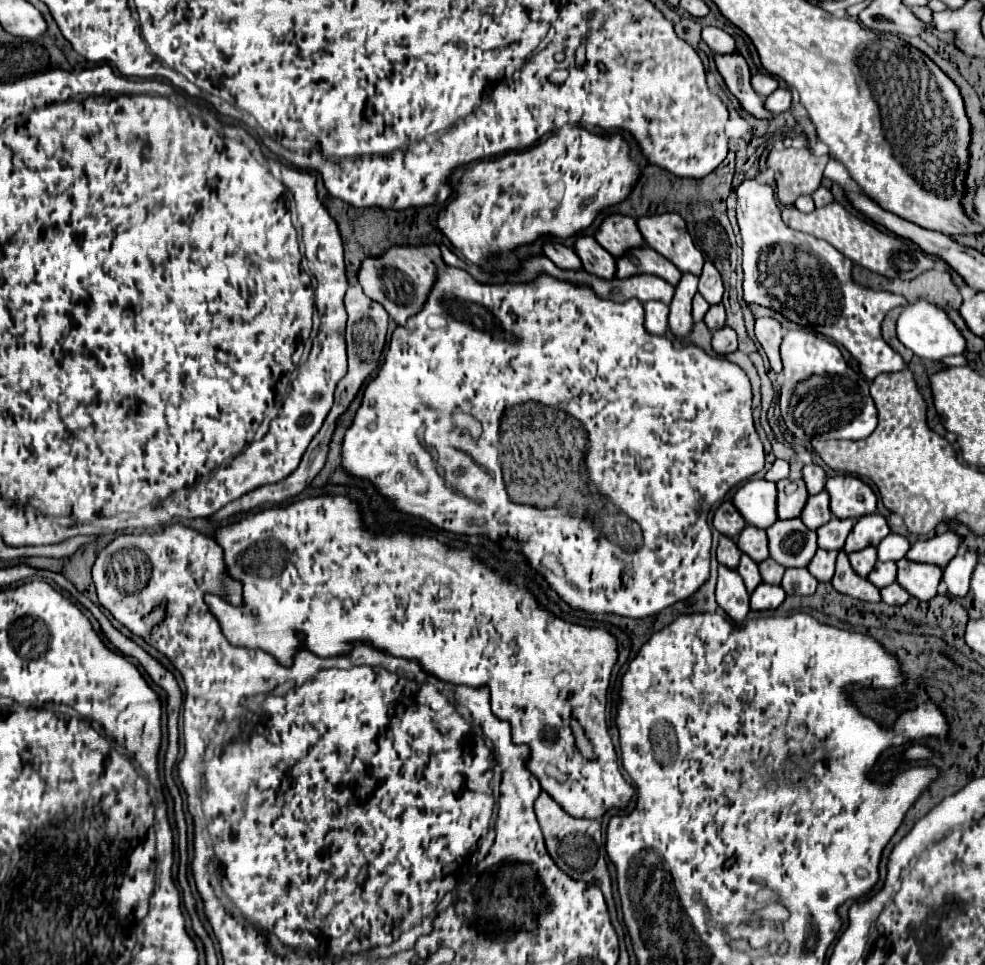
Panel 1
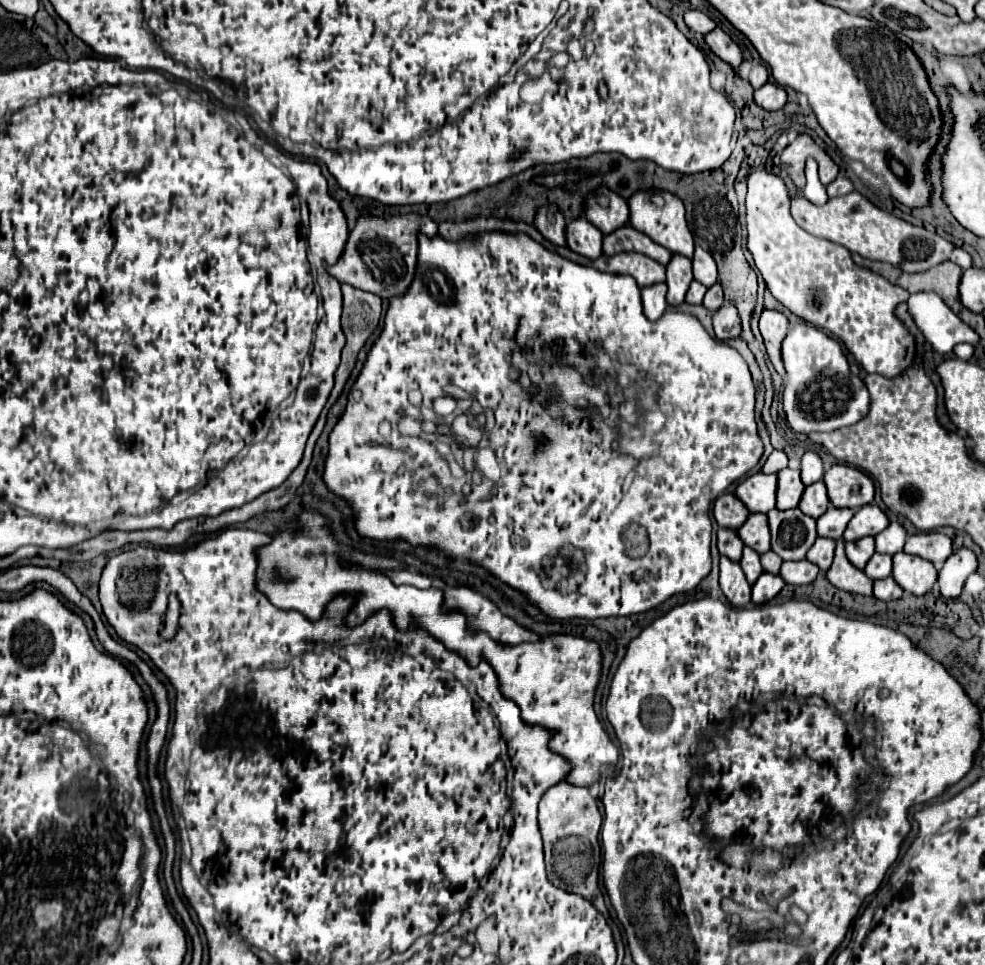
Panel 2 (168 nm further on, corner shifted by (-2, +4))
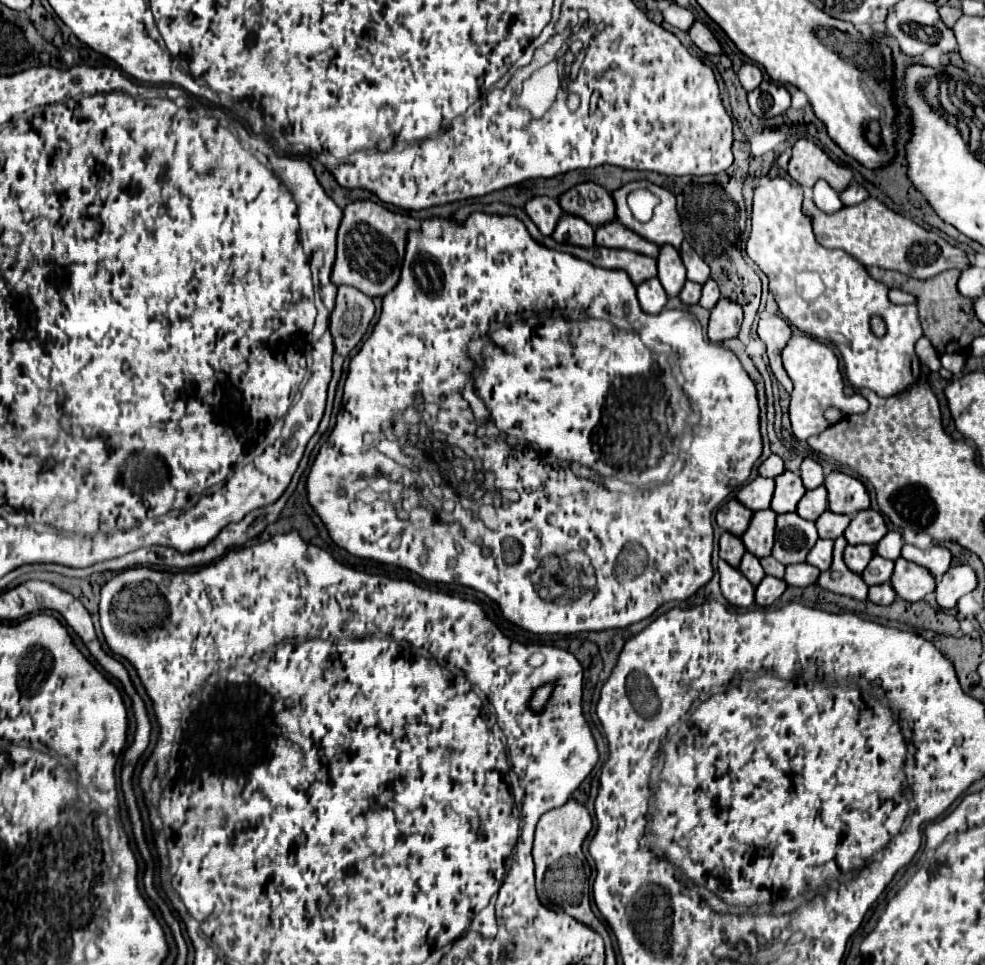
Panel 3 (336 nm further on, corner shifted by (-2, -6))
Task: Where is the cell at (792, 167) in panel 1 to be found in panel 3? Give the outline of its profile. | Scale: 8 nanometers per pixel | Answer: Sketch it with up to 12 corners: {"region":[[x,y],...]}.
{"region":[[800,138],[788,174],[804,186],[826,180],[842,192],[852,172]]}

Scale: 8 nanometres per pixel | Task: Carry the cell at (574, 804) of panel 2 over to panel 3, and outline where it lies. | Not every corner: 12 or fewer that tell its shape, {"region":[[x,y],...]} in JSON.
{"region":[[576,800],[546,812],[532,846],[536,890],[606,938],[590,908],[582,842],[592,828]]}

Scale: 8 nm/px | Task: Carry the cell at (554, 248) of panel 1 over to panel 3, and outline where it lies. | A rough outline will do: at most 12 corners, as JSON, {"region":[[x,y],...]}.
{"region":[[530,198],[524,210],[544,236],[562,216],[558,200]]}

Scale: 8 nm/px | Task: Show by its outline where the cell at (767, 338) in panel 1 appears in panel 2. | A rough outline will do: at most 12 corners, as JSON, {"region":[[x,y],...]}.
{"region":[[778,310],[762,312],[760,332],[768,358],[780,376],[780,344],[788,320]]}

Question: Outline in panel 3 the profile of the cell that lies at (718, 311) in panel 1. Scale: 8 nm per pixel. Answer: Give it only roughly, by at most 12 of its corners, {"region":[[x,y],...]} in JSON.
{"region":[[714,280],[702,284],[700,304],[712,310],[720,300]]}

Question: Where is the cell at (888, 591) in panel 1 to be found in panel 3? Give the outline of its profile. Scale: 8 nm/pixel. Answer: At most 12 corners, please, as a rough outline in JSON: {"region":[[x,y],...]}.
{"region":[[886,584],[870,586],[868,600],[888,606],[894,602],[894,588]]}

